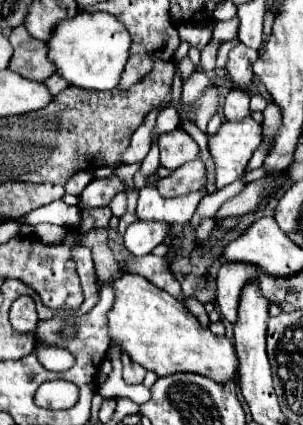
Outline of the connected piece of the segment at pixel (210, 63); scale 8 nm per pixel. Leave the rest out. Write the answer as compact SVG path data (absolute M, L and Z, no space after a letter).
M209 41L209 45L203 49L201 53L201 65L203 65L203 71L211 73L215 69L215 61L217 61L217 51L221 47L221 41Z

